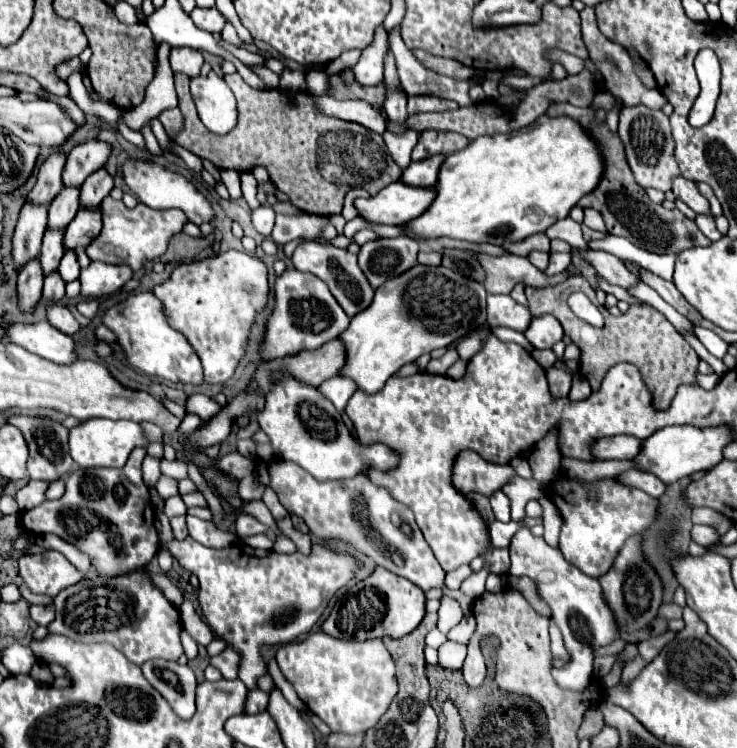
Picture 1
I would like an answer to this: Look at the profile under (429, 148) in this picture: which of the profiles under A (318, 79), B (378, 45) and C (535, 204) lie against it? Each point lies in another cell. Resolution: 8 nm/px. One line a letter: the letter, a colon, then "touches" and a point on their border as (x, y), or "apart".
A: apart
B: apart
C: touches (459, 150)

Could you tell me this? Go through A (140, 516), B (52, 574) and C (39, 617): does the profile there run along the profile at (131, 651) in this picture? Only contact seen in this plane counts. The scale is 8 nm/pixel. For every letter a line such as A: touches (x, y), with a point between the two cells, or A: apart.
A: touches (116, 576)
B: touches (68, 587)
C: touches (54, 614)

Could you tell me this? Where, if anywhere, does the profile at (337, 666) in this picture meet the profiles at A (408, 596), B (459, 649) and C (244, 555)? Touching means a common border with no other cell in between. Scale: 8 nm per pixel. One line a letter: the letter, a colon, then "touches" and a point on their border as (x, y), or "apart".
A: touches (347, 640)
B: apart
C: touches (296, 639)

